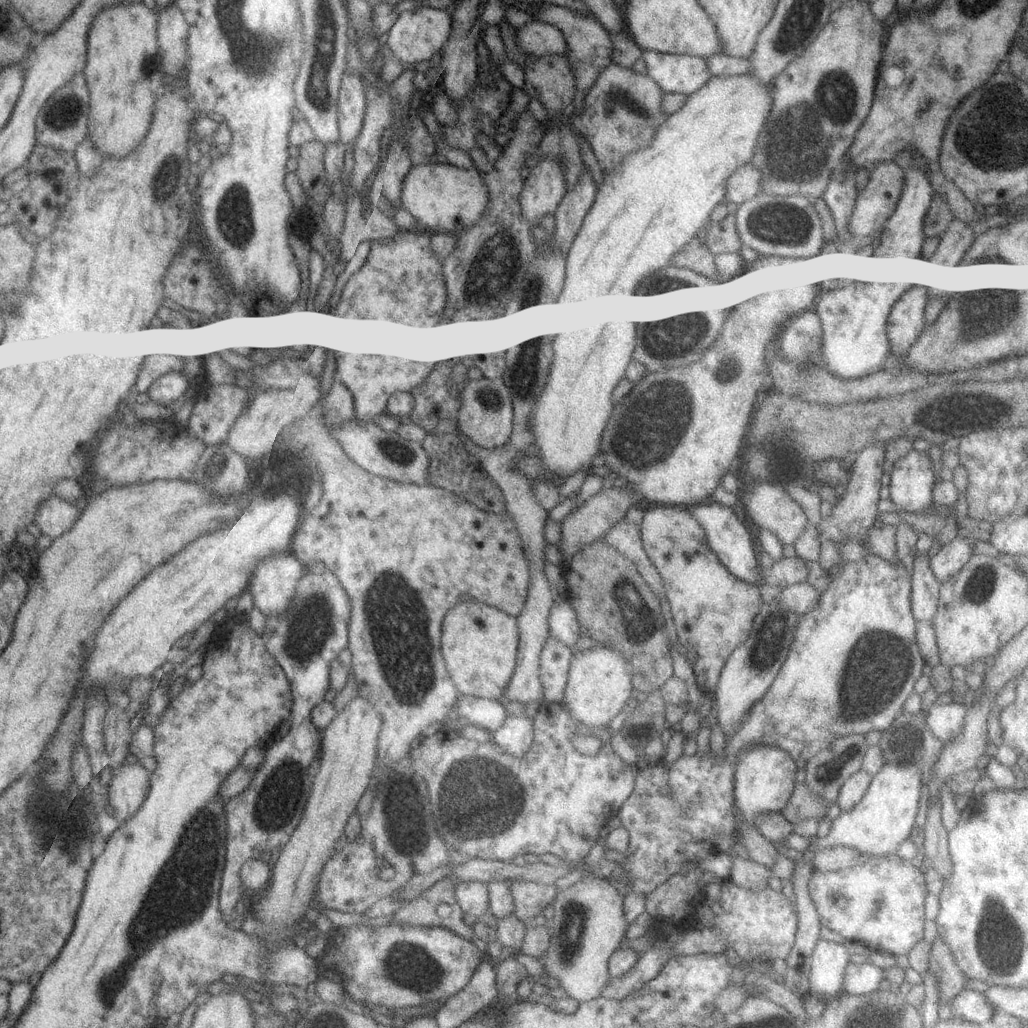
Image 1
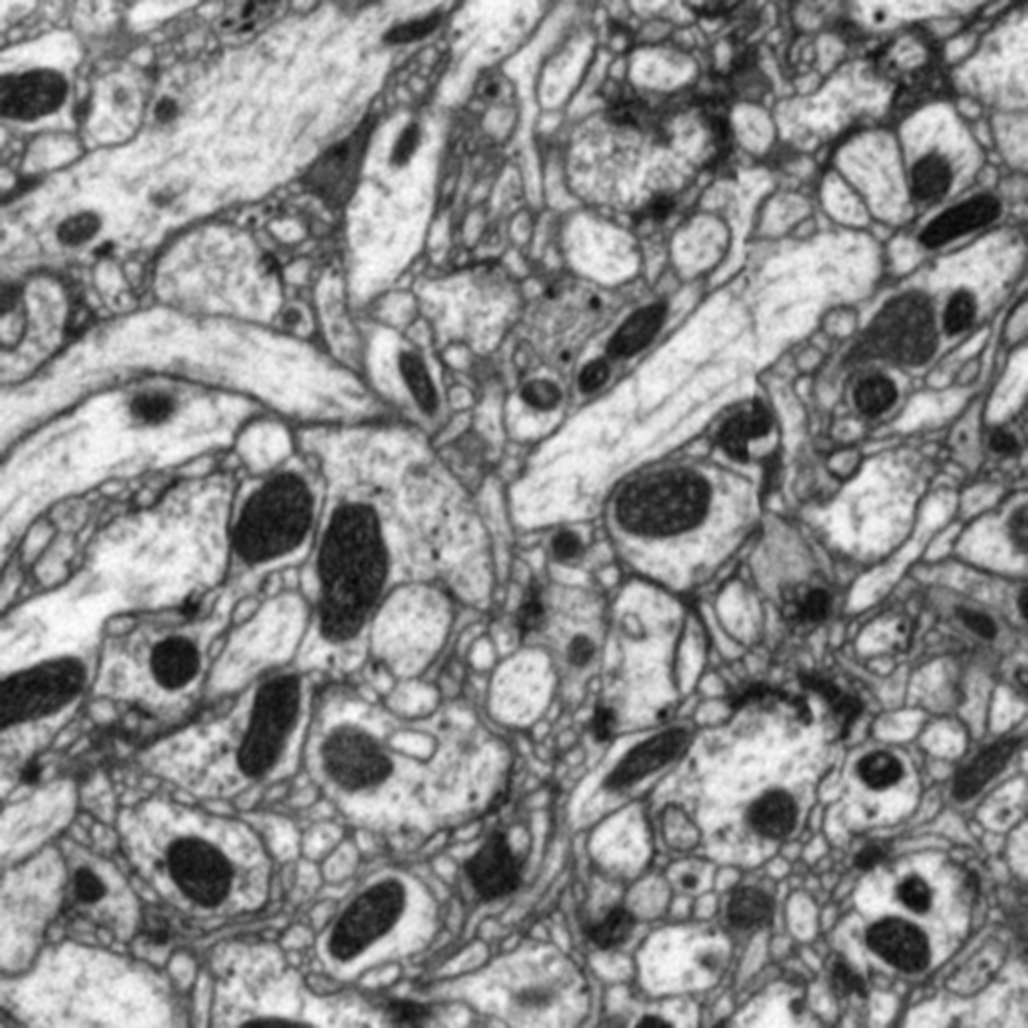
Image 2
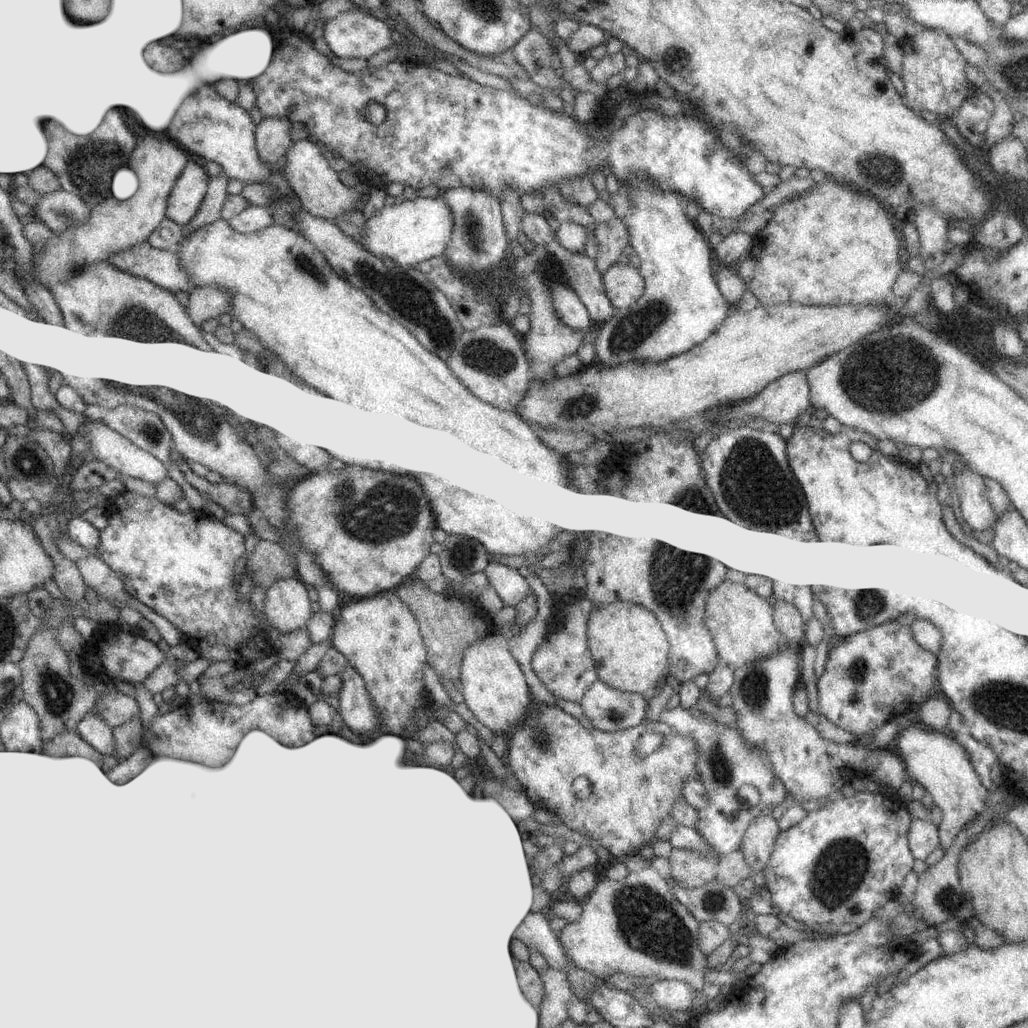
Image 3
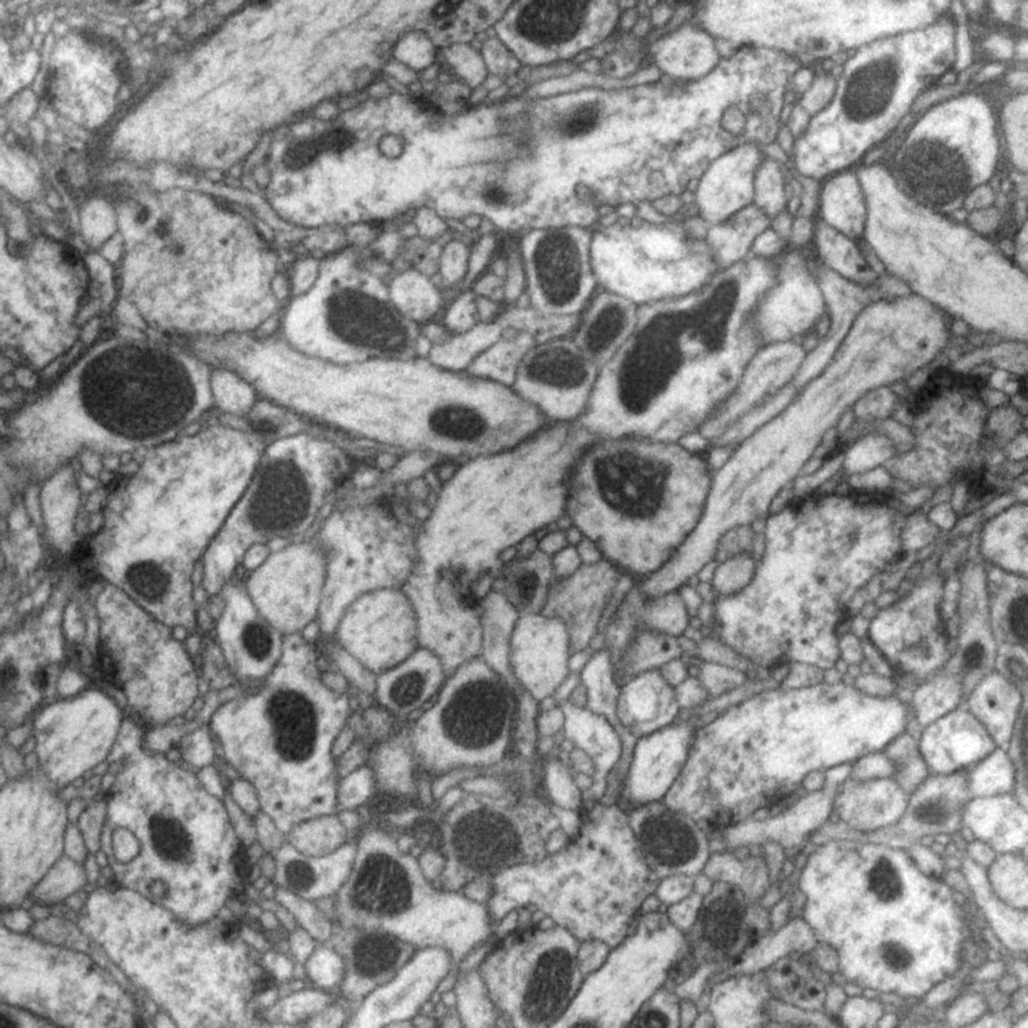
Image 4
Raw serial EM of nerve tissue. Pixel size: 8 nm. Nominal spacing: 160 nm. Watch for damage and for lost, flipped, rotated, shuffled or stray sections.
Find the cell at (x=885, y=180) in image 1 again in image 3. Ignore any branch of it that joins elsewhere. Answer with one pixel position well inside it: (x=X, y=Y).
(x=125, y=457)

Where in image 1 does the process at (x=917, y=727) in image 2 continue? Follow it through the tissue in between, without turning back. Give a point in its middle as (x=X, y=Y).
(x=952, y=557)

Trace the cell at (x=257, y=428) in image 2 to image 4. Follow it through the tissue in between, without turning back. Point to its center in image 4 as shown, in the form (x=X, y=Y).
(x=233, y=396)

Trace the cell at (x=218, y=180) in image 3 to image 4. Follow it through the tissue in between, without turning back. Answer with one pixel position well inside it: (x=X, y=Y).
(x=843, y=255)

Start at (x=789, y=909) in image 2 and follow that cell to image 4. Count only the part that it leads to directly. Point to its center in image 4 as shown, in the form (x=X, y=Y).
(x=796, y=936)

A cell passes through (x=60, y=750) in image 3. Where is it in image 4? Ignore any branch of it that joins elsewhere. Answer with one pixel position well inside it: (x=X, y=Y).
(x=956, y=742)

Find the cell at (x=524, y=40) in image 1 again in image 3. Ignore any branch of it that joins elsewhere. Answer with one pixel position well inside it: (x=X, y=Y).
(x=272, y=136)

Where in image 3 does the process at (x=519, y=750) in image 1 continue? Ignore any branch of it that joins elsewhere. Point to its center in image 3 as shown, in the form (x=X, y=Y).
(x=608, y=709)

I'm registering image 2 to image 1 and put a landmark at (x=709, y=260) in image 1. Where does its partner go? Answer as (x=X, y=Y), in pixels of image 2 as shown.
(x=789, y=383)

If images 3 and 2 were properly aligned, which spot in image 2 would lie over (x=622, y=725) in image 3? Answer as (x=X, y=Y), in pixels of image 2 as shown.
(x=400, y=711)

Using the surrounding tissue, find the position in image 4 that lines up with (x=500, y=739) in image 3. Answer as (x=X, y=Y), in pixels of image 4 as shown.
(x=521, y=718)

